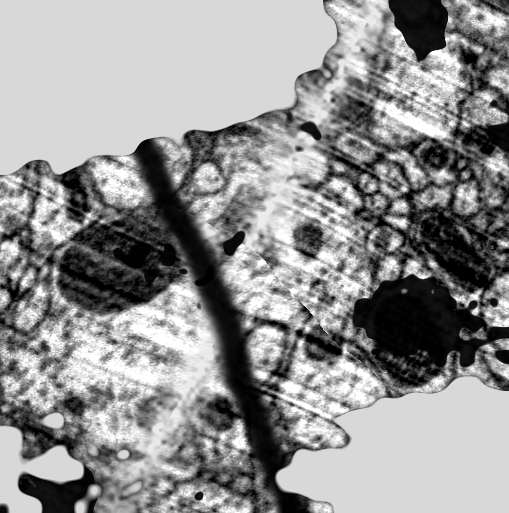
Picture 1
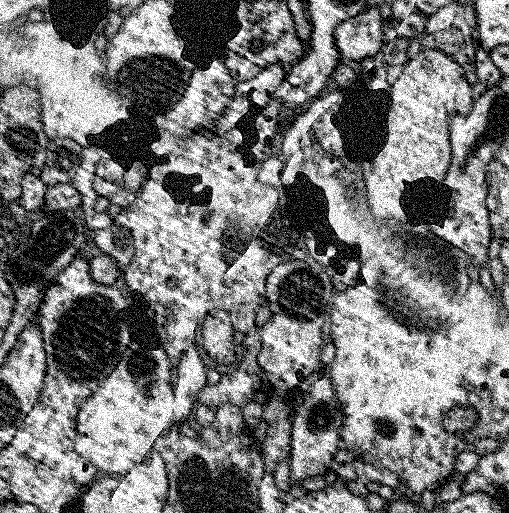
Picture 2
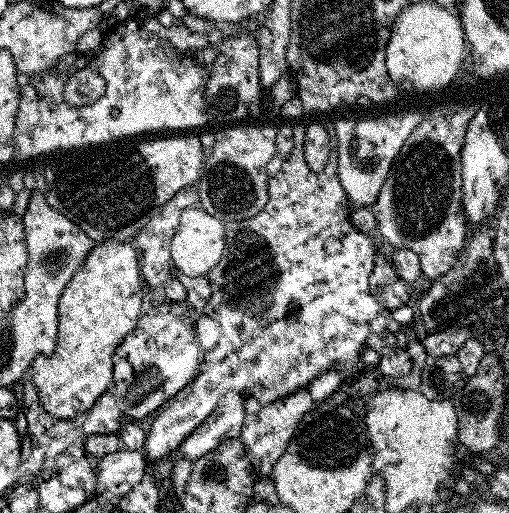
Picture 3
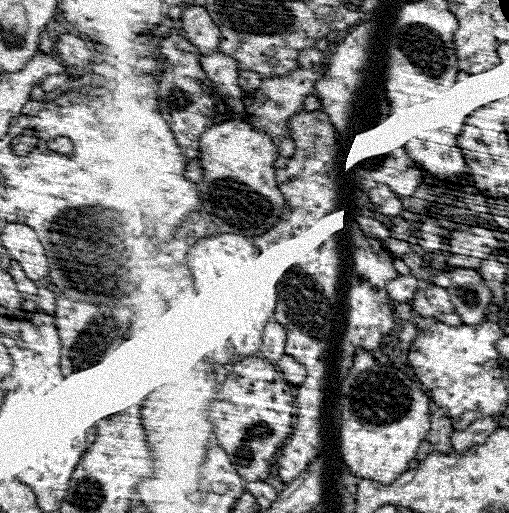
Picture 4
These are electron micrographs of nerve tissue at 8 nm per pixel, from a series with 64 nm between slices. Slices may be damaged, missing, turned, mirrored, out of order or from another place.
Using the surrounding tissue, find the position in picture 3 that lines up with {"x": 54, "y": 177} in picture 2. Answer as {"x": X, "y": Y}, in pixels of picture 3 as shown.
{"x": 443, "y": 365}

